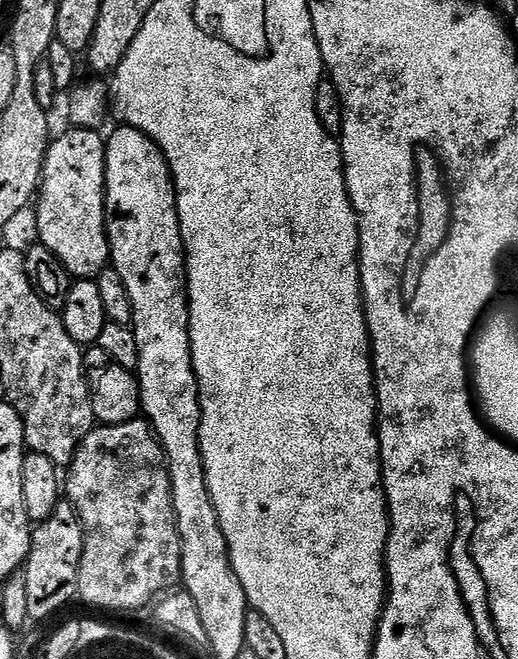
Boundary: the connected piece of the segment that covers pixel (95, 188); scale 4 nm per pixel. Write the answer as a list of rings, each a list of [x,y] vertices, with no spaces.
[[[69,127],[67,131],[49,143],[48,153],[44,155],[44,174],[40,178],[38,199],[34,204],[40,235],[39,243],[45,244],[55,254],[73,278],[90,280],[99,276],[110,264],[108,215],[104,205],[108,145],[105,137],[94,129]]]

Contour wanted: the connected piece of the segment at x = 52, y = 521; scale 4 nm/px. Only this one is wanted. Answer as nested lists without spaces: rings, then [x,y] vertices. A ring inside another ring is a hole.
[[[61,502],[48,520],[39,521],[32,529],[32,545],[28,563],[22,571],[26,578],[26,591],[30,617],[33,621],[44,620],[64,608],[78,596],[78,574],[80,559],[84,549],[84,531],[82,522],[76,513],[76,507]]]

